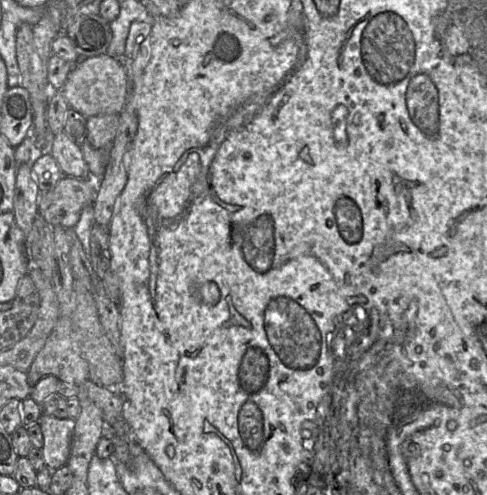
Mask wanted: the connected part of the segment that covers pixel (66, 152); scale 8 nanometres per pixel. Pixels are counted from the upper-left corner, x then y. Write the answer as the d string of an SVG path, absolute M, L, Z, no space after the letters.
M64 131L52 135L51 155L65 176L86 178L90 173L80 145L77 145Z

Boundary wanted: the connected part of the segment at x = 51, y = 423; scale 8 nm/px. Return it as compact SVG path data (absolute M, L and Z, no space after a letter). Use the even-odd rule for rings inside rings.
M43 414L39 423L44 444L42 447L45 465L56 470L67 464L75 429L75 420L70 417L61 419Z

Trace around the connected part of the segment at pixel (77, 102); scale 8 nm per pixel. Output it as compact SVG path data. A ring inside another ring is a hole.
M107 54L81 58L69 72L61 88L70 108L84 117L120 114L127 99L128 77L122 59L115 59Z

